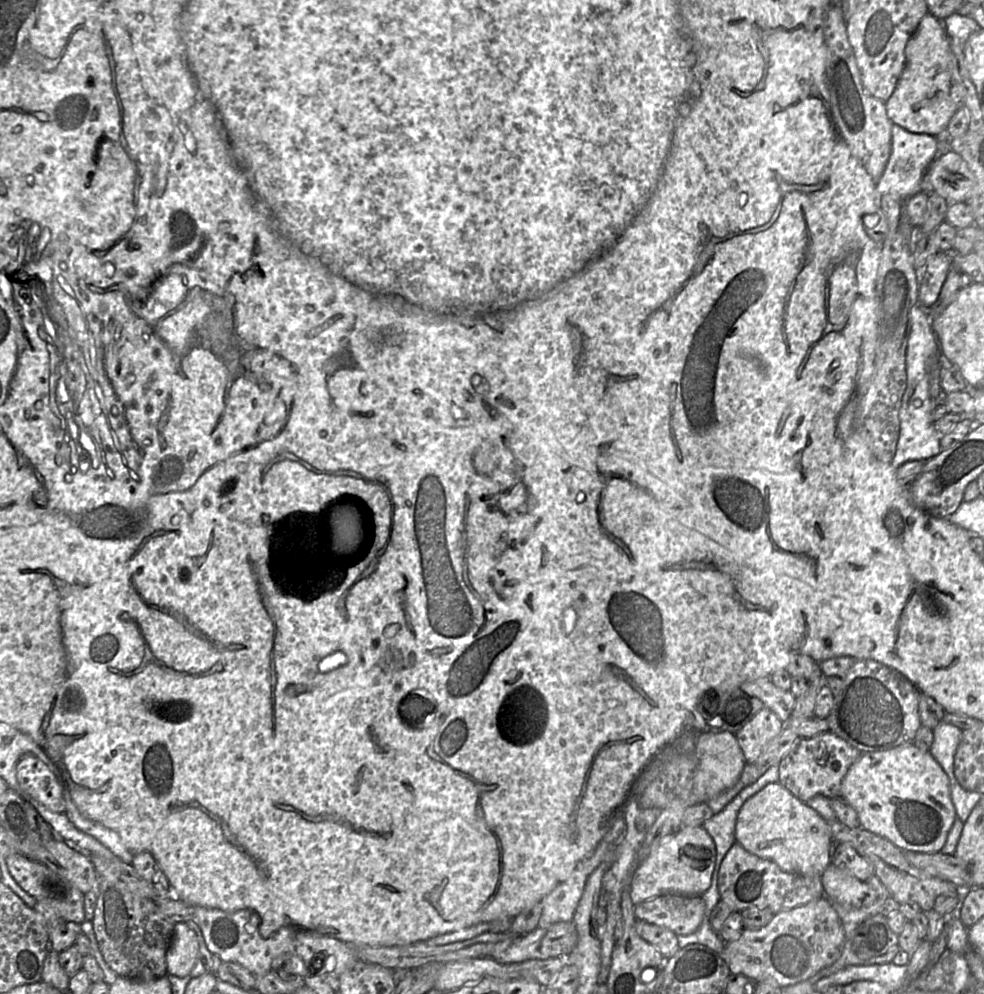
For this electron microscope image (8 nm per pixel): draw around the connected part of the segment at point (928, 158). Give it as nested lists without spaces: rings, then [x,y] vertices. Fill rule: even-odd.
[[[892,124],[891,153],[885,170],[875,186],[878,194],[891,194],[903,200],[919,192],[931,193],[932,189],[926,180],[926,171],[937,157],[938,140],[928,134],[911,133],[897,124]]]

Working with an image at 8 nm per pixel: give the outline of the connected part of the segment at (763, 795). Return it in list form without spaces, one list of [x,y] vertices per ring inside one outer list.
[[[779,782],[767,784],[745,801],[737,816],[735,839],[751,854],[776,863],[787,873],[821,877],[831,863],[828,821]]]

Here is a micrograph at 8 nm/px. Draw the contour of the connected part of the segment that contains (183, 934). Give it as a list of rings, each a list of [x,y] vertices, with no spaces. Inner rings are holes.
[[[184,922],[176,923],[171,944],[166,953],[168,975],[179,978],[188,976],[195,966],[198,950],[195,932]]]

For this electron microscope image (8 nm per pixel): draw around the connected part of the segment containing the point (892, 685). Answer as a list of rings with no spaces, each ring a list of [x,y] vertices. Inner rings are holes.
[[[857,660],[843,678],[841,691],[826,718],[829,731],[862,753],[885,751],[913,743],[922,725],[918,703],[920,691],[900,672],[878,661]]]

